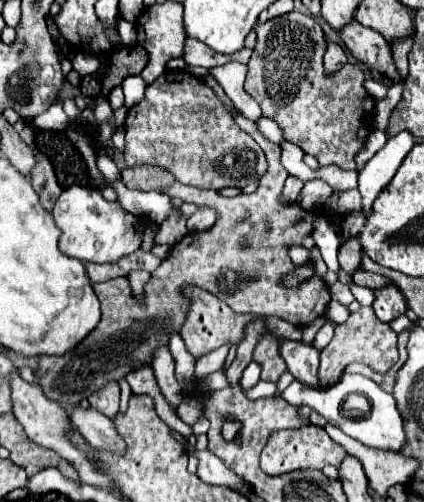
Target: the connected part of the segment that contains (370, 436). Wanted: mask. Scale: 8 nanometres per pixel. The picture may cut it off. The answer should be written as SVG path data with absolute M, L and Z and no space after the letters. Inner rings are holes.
M343 375L337 385L317 391L317 389L301 389L299 381L293 381L285 391L283 399L291 405L309 405L313 411L323 415L329 425L339 427L345 435L361 441L367 447L385 449L385 451L399 451L405 445L405 433L403 433L403 419L395 407L395 399L391 393L385 393L375 381L363 377L363 375ZM349 395L363 395L369 403L369 411L349 409L347 399Z

